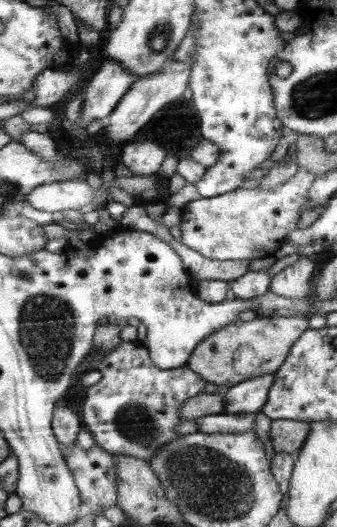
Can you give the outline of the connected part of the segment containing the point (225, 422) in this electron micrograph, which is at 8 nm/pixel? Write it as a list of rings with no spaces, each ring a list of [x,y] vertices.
[[[226,413],[205,415],[195,419],[200,432],[204,433],[239,433],[255,429],[257,414],[243,416]]]

